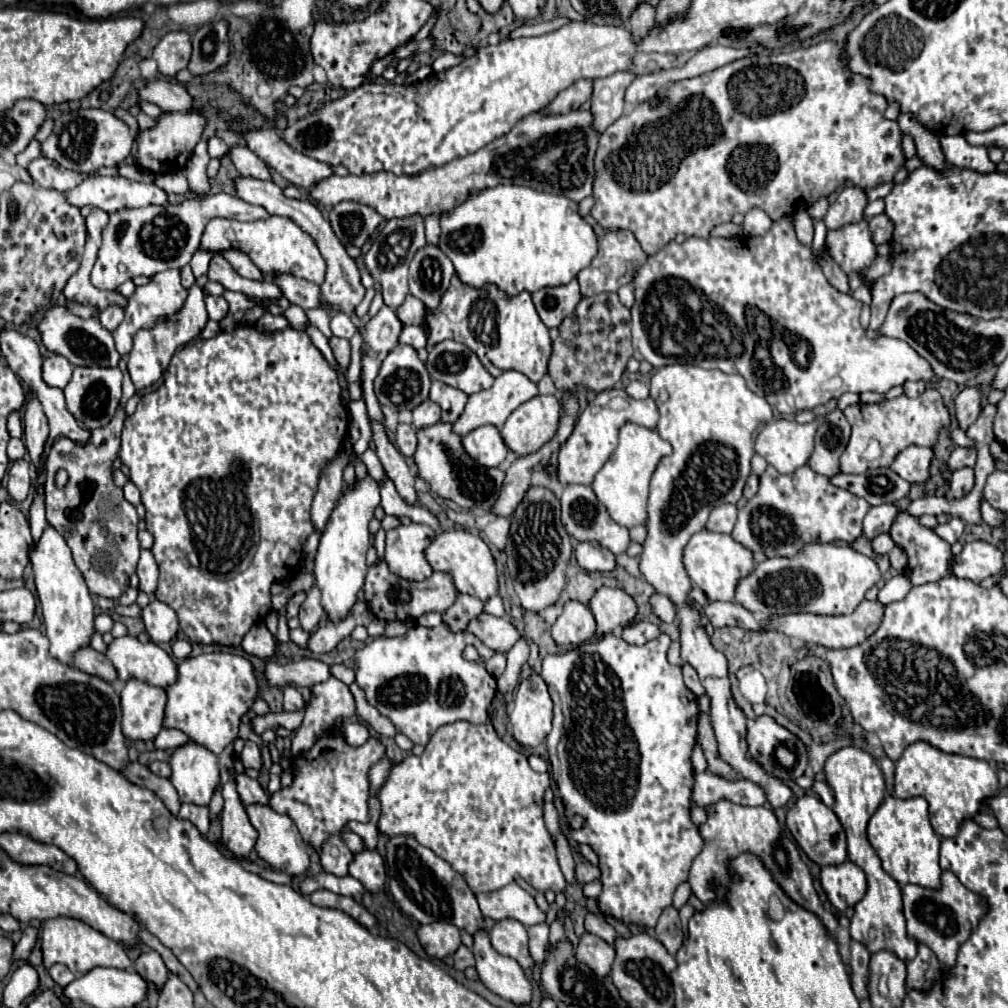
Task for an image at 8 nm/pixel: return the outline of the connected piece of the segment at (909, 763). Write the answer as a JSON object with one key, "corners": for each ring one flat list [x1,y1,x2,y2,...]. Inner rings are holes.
{"corners":[[917,742,905,748,895,770,895,790,897,798,925,798,929,802,929,816,933,830,941,838,953,838,965,820,971,820,979,812,987,812,987,800,997,796,999,790,997,770,979,758,945,754,925,742]]}

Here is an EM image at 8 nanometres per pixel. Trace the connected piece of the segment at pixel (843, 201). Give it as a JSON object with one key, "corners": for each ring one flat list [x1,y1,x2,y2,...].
{"corners":[[845,188,837,200,829,206,825,224,829,230,839,230,845,224,855,224,863,220,863,208,867,206,867,196,861,188]]}

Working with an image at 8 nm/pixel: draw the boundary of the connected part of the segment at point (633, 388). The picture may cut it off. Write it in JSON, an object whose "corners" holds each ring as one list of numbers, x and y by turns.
{"corners":[[631,382,631,384,625,388,625,392,627,392,631,398,635,398,635,400,645,400,645,398,649,398,649,386,645,386,643,382]]}

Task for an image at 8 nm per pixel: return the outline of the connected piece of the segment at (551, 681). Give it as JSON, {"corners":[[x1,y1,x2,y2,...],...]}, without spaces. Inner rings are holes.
{"corners":[[607,634,601,638,601,642,591,644,583,644,571,652,565,654,551,654,542,661,541,677,548,687,549,694,554,705,554,716,552,721,552,730,547,736,547,750,549,750,549,760,552,766,552,778,559,786,557,795,561,799,565,815,571,819,573,816,581,816,583,818,583,826,579,830,573,830,571,826,567,828,567,834,579,842,579,844,587,844,595,850,595,854,599,856,599,870,601,870,601,882,603,882,603,890,597,898,597,904,601,908,601,912,605,916,613,916,617,920,623,920,625,924,635,924,635,926,643,926,643,928,655,928,661,912,673,904,673,892,681,882,687,882,689,876,689,868,695,860,695,856,703,850,705,840,699,832,699,826,693,824,691,820,691,792,693,792,693,782,695,782,695,772,693,772,693,764,691,764,691,750,695,746,695,738,697,738,697,716,699,716,699,706,697,706,697,696,693,696,693,692,689,692,689,688,683,682,683,674,681,674,681,666,673,666,667,660,667,650,669,650,671,638,667,634,659,634,657,638,649,640,643,646,631,646,625,640,621,640,615,634]]}

